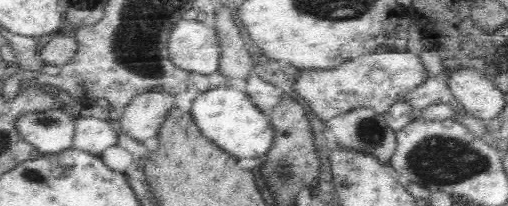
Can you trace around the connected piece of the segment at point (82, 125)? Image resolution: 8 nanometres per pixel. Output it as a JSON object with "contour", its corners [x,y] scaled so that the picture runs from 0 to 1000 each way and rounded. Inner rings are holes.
{"contour":[[[156,563],[144,583],[144,714],[197,757],[207,723],[232,699],[230,641],[213,583]]]}

